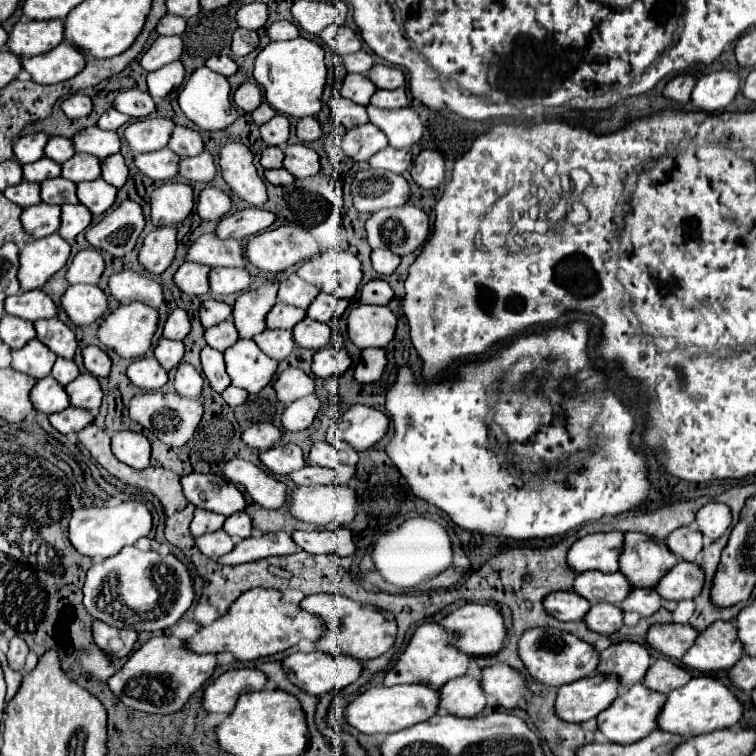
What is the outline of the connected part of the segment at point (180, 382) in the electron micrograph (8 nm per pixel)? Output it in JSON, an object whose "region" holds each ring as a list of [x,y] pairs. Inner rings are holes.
{"region":[[[181,362],[175,372],[175,392],[187,398],[197,398],[203,388],[201,374],[187,362]]]}

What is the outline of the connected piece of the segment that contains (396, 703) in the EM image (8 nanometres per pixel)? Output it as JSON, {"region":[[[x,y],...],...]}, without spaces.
{"region":[[[399,684],[399,686],[379,686],[369,688],[363,694],[359,694],[353,702],[349,702],[343,710],[343,718],[349,726],[355,730],[369,734],[369,736],[387,736],[391,732],[399,732],[411,724],[425,722],[437,712],[439,694],[427,686],[421,684]]]}

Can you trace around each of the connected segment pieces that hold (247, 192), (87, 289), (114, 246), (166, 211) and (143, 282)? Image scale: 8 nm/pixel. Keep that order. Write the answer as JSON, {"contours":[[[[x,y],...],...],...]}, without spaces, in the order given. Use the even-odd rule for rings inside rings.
{"contours":[[[[229,142],[221,148],[221,176],[227,186],[251,206],[261,208],[267,202],[267,190],[253,166],[251,150],[241,142]]],[[[75,284],[61,296],[61,306],[73,324],[85,326],[107,312],[107,296],[97,286]]],[[[125,200],[113,212],[103,216],[101,222],[91,226],[85,238],[93,248],[121,258],[135,248],[143,228],[145,218],[141,206],[133,200]]],[[[165,182],[151,192],[151,220],[155,226],[183,222],[193,208],[193,188],[181,182]]],[[[123,270],[119,274],[113,274],[109,278],[109,290],[119,304],[143,302],[151,308],[159,308],[163,302],[161,284],[145,274],[131,272],[131,270]]]]}

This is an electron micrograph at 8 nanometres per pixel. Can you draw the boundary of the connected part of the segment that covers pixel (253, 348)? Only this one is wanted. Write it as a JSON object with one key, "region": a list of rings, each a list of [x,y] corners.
{"region":[[[239,338],[223,354],[225,354],[225,370],[231,378],[231,384],[247,392],[259,392],[273,380],[277,362],[265,356],[253,340]]]}

